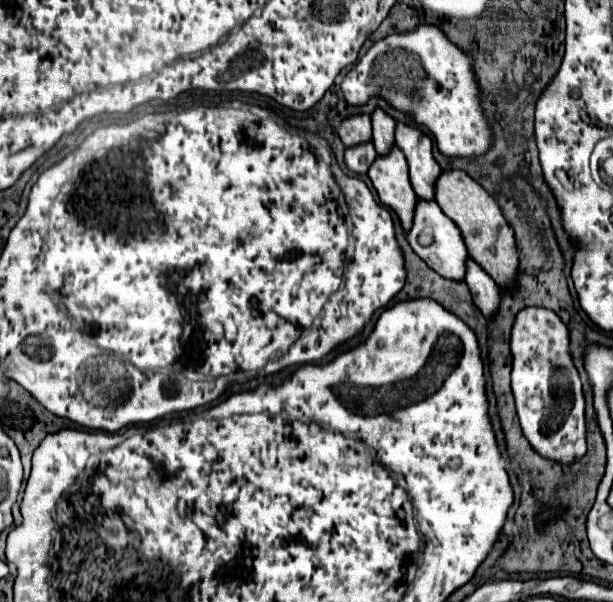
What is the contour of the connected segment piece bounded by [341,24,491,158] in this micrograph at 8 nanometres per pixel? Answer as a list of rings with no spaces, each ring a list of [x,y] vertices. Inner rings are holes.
[[[423,24],[409,34],[393,34],[373,44],[367,50],[367,54],[357,62],[357,66],[354,66],[351,72],[347,72],[347,76],[341,82],[341,92],[349,104],[365,104],[365,100],[371,94],[383,96],[391,102],[393,108],[409,112],[417,124],[425,124],[427,130],[435,134],[437,146],[445,156],[473,158],[483,154],[491,142],[489,124],[485,122],[479,108],[477,80],[471,68],[471,58],[457,46],[453,46],[437,26]]]

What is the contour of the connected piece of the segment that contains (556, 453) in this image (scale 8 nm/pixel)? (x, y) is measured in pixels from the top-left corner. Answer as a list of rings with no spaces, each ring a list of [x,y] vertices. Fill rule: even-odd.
[[[523,308],[511,332],[511,388],[521,428],[531,446],[545,458],[569,464],[581,458],[585,444],[585,398],[569,354],[569,334],[561,318],[547,308]]]

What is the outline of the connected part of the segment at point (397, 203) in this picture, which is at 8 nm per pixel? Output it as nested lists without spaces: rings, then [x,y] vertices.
[[[393,144],[387,154],[377,156],[367,174],[379,194],[381,204],[391,206],[399,214],[403,228],[409,230],[413,222],[413,208],[417,196],[411,188],[407,174],[407,160],[399,150],[399,146]]]

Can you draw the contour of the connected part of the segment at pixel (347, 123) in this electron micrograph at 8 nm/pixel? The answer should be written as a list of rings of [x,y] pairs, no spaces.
[[[353,114],[347,116],[339,128],[337,134],[345,146],[361,144],[363,140],[371,140],[371,120],[369,114]]]

